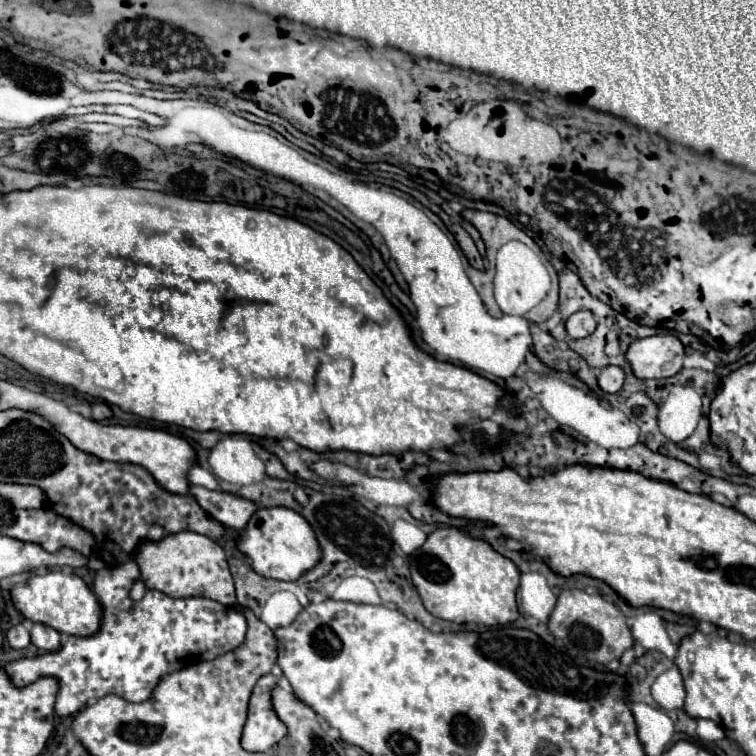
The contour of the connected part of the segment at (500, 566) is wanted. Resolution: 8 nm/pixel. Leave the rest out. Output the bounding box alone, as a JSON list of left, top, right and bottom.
[410,527,520,625]

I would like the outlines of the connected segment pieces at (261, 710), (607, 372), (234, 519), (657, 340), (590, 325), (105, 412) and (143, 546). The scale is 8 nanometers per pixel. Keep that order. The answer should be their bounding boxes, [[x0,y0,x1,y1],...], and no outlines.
[[242,675,288,751],[598,367,624,393],[190,485,258,531],[626,333,684,379],[566,311,596,339],[90,403,112,421],[134,531,236,607]]

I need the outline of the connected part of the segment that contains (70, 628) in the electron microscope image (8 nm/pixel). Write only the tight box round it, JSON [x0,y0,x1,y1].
[10,571,100,635]

